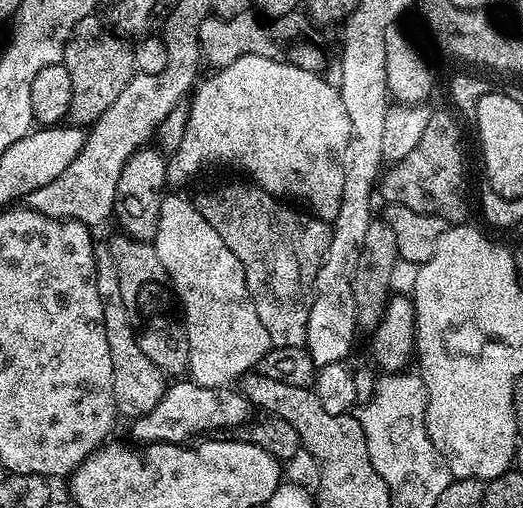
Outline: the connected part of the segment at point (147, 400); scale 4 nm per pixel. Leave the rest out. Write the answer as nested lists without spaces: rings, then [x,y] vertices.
[[[109,244],[94,246],[96,263],[96,291],[100,291],[100,303],[104,307],[104,331],[108,335],[108,351],[112,355],[112,379],[114,380],[114,408],[127,419],[142,417],[152,411],[168,388],[166,374],[140,351],[138,333],[130,326],[128,306],[120,299],[120,279],[116,279],[116,263],[112,263]]]

